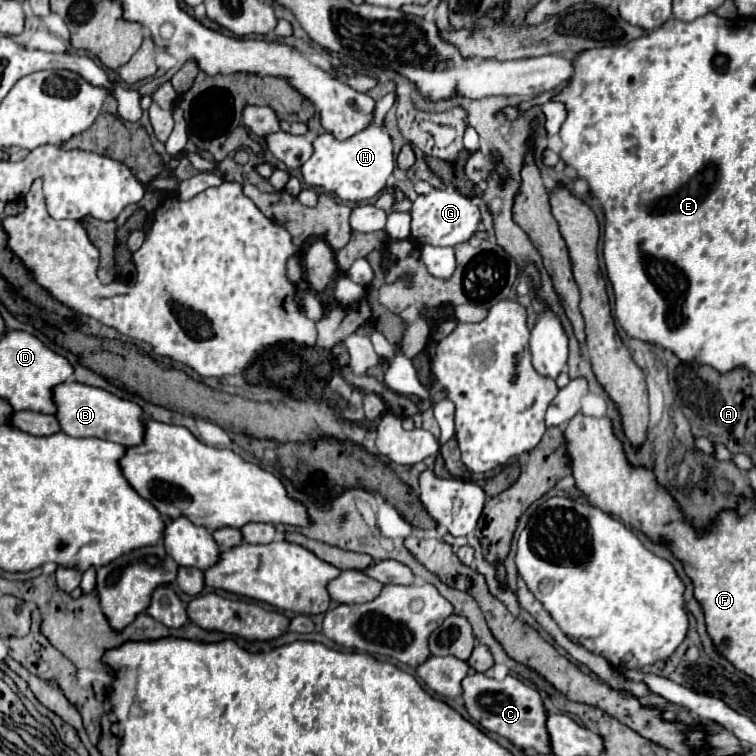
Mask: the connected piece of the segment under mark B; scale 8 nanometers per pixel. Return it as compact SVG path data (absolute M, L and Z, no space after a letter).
M66 381L54 389L54 403L58 405L56 419L60 421L62 431L70 437L98 437L126 447L136 447L144 441L146 415L134 401L120 399L104 389L88 387L78 381Z

